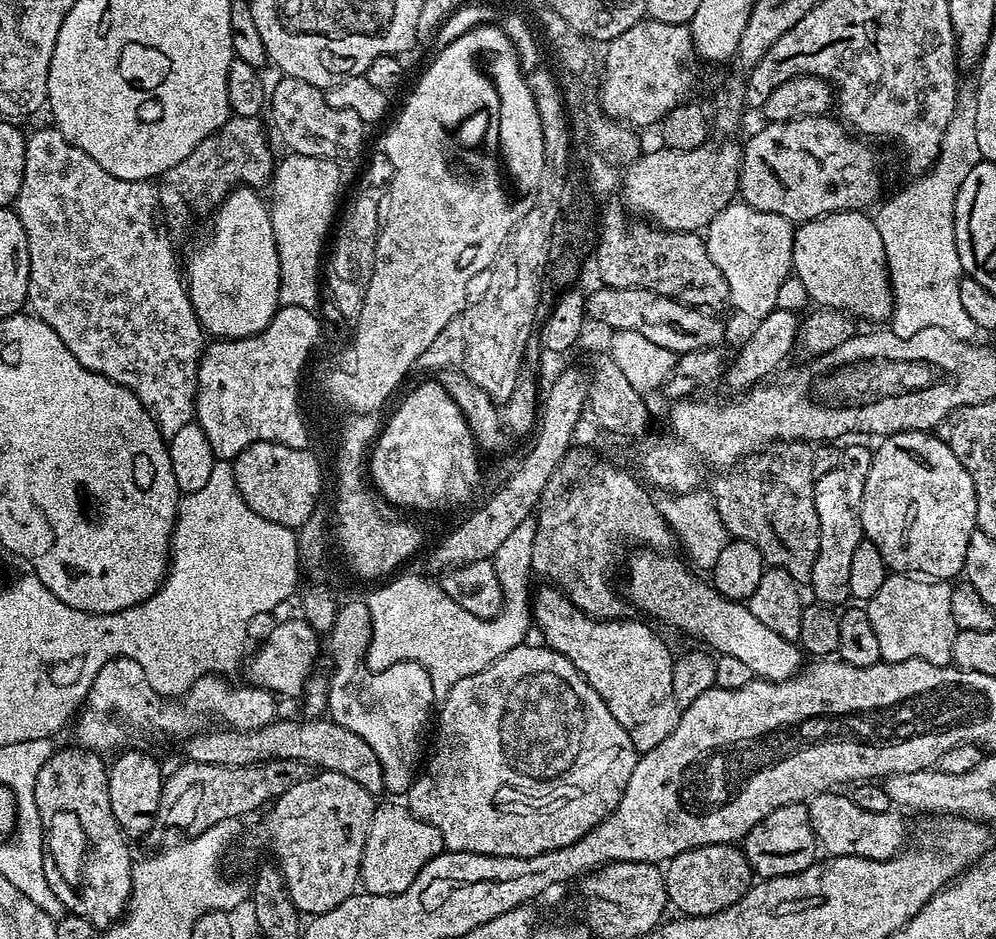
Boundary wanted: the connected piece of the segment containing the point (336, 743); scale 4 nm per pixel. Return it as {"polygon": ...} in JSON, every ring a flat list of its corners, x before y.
{"polygon":[[278,718,258,730,249,732,238,732,235,730,220,730,224,732,201,731,192,734,183,741,184,752,189,761,194,764,209,764,210,766,226,766,227,768,248,768,252,764,262,764,272,759,296,759,321,771,343,774,346,778,353,779,358,785,366,789,373,796,382,794,384,790,383,772,376,753,369,744,360,736,350,732,346,728,336,724,329,718,305,719,298,722,296,720,283,720]]}

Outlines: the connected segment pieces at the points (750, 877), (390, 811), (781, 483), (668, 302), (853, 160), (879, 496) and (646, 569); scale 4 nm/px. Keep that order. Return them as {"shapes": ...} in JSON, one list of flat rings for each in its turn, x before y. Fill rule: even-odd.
{"shapes":[[[716,843,683,851,667,861,664,885,668,901,685,917,715,916,745,896,754,882,754,873,743,849,736,844]],[[381,803,372,815,370,834,366,834,366,846,362,850,360,884,363,891,370,896,402,894,402,890,418,878,422,866,443,851,444,839,434,826,422,822,403,803]],[[803,440,777,442,771,448,743,461,735,470,715,477,710,495,729,537,750,542,762,554,765,565,786,570,798,582,811,581,814,558,818,558,820,527,814,510,813,445]],[[600,286,597,289,597,292,589,291,586,296,588,316,600,324,605,324,612,332,634,330,634,334,642,334,642,338,654,342,654,346,662,346,662,350,677,354,723,345,724,324,716,317,719,315,711,311,691,308,682,302,641,288]],[[825,114,777,124,768,122,763,125,765,128,758,129,742,148,739,199,754,210,778,214,793,222,816,220,831,212,868,210,873,203,872,208,880,200,880,172,876,169,876,156,868,145,871,143,849,134,839,119,830,117]],[[931,431,896,432,877,444,880,445,875,445,870,474,866,474,866,490,862,490,864,539,878,546,886,566,893,573,945,582,959,577,964,570,970,534,978,530,974,482,970,482,966,466,962,466,962,462,954,458,950,446]],[[636,550,629,558,628,588,632,591,632,604,638,611,645,612,646,615,653,616,654,619,661,620,662,623,669,624,696,640,701,640,704,643,701,645,707,646,713,653,738,658,746,666,750,666,753,677,762,680,790,680,801,671,802,649,797,641,782,638,782,634,774,634,774,630,768,629,763,622,758,622,747,603,718,594,718,590,712,587,707,579,699,580,695,576,697,573,683,559,668,559,672,558,651,550]]]}

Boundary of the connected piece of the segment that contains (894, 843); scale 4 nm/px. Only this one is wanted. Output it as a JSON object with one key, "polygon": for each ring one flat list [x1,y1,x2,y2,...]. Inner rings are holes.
{"polygon":[[840,790,819,792,807,801,810,826,816,835,816,843,825,848,828,856,857,856,871,860,889,860,905,847,904,820,899,811,870,814,862,806,854,806,851,795]]}

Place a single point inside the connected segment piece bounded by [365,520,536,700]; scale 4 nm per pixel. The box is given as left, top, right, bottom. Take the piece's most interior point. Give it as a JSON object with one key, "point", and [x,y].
{"point":[412,620]}

